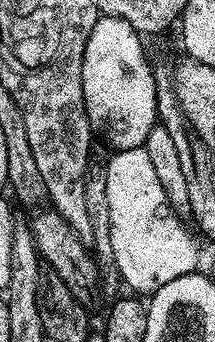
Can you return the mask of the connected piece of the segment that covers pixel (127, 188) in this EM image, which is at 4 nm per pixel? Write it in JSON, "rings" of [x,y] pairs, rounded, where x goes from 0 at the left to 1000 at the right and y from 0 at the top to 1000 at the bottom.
{"rings":[[[642,430],[637,436],[600,436],[595,442],[535,442],[530,450],[512,456],[498,468],[498,573],[507,576],[507,646],[516,649],[516,702],[526,705],[526,740],[535,743],[535,772],[553,789],[558,819],[577,830],[591,827],[614,839],[614,854],[665,857],[647,851],[684,851],[679,857],[712,857],[730,845],[749,845],[767,833],[786,833],[786,822],[805,822],[823,810],[847,804],[884,804],[912,789],[907,781],[926,769],[926,722],[907,713],[912,690],[898,684],[893,667],[847,652],[828,640],[819,608],[800,605],[791,594],[777,591],[777,576],[767,570],[767,553],[749,547],[749,529],[730,520],[730,506],[712,494],[712,482],[693,471],[693,447],[665,433]]]}

